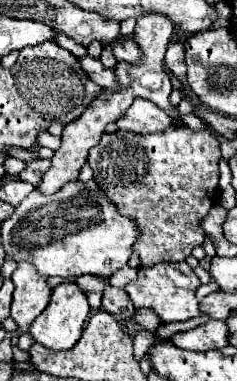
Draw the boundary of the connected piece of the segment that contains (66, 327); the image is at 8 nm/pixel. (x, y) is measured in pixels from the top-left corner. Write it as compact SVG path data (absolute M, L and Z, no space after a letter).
M76 283L58 285L52 293L48 307L30 325L32 339L34 339L34 343L40 343L40 345L44 345L46 349L52 349L52 351L72 349L76 345L76 341L80 339L80 333L84 331L84 321L86 321L88 315L90 315L90 305L88 305L86 295L78 289L78 285Z

